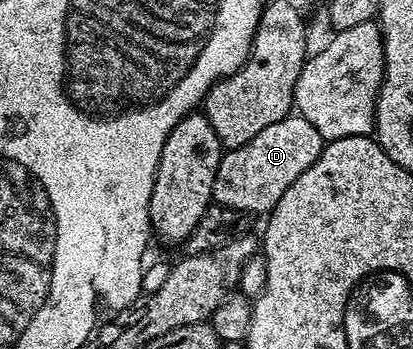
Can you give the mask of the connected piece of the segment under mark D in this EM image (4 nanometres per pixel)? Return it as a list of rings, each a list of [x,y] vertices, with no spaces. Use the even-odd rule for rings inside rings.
[[[287,116],[276,124],[268,124],[268,128],[252,136],[248,144],[223,153],[214,181],[213,201],[249,216],[265,215],[273,210],[280,196],[288,192],[296,176],[312,168],[323,145],[324,139],[320,132],[316,132],[316,128],[312,128],[312,124],[300,116]]]

